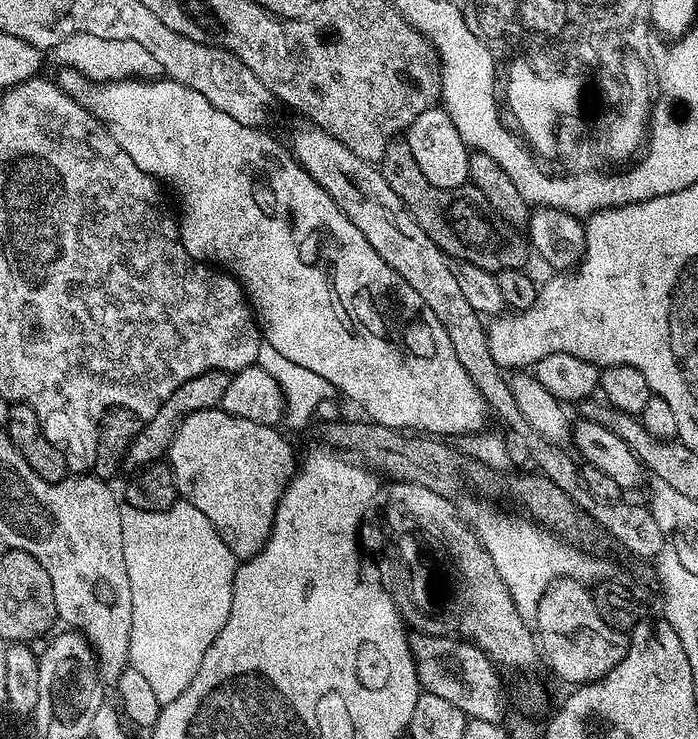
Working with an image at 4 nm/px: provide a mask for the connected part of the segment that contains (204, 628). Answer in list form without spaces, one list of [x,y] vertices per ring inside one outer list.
[[[172,502],[167,506],[157,508],[160,509],[155,512],[151,507],[146,510],[138,510],[124,506],[121,507],[120,517],[122,518],[122,558],[126,558],[126,574],[130,577],[130,594],[132,595],[128,662],[138,674],[145,676],[150,690],[154,690],[154,695],[158,697],[158,702],[163,706],[174,702],[174,698],[178,698],[178,694],[182,694],[182,690],[186,690],[186,686],[190,686],[190,682],[194,682],[194,674],[198,674],[198,666],[202,662],[206,650],[210,650],[210,642],[214,642],[214,638],[218,638],[222,626],[226,626],[226,618],[230,618],[230,602],[232,601],[234,574],[238,567],[238,561],[236,555],[230,550],[230,546],[226,546],[226,542],[222,542],[218,530],[214,530],[210,518],[206,518],[202,514],[202,510],[183,502]]]

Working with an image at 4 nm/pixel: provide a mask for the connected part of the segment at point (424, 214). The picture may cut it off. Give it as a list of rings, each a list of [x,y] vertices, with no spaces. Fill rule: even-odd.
[[[397,138],[390,142],[390,146],[386,146],[386,152],[382,154],[382,158],[378,161],[378,167],[382,174],[383,178],[386,178],[386,183],[394,190],[394,193],[398,194],[398,198],[402,200],[402,202],[407,206],[410,214],[414,219],[417,220],[418,225],[421,226],[422,230],[426,232],[434,240],[434,242],[441,248],[441,250],[445,253],[445,255],[451,258],[453,261],[459,262],[465,260],[466,262],[470,262],[474,266],[482,266],[482,270],[486,270],[487,272],[497,273],[502,268],[524,268],[527,265],[528,254],[530,256],[530,244],[526,239],[525,233],[523,231],[517,230],[511,226],[504,226],[500,228],[496,228],[492,232],[492,244],[476,244],[479,240],[484,240],[488,236],[488,216],[490,217],[489,209],[486,207],[484,203],[484,196],[479,192],[476,188],[469,187],[467,190],[464,188],[453,188],[451,191],[447,188],[435,188],[430,182],[426,182],[426,174],[422,174],[422,170],[418,170],[418,162],[414,162],[414,154],[410,154],[410,146],[408,145],[407,139]],[[452,196],[456,200],[460,200],[456,204],[456,209],[453,210],[451,208],[452,204]]]

